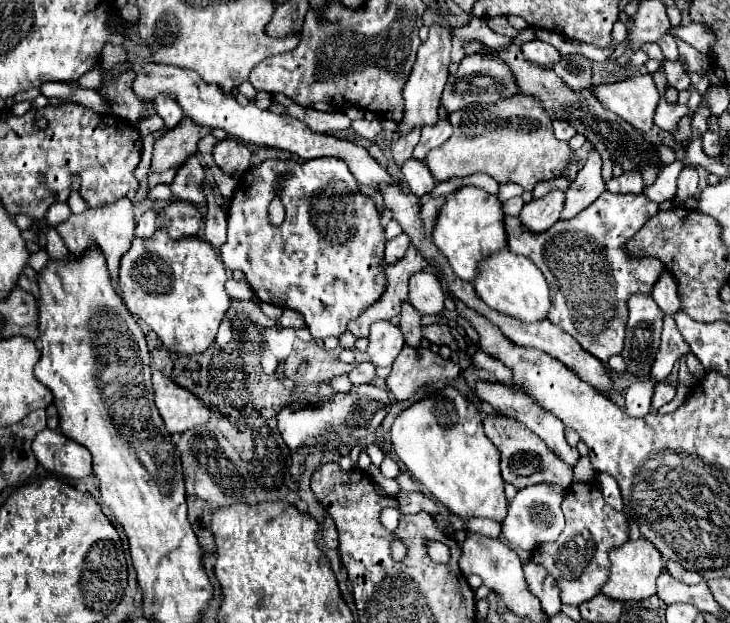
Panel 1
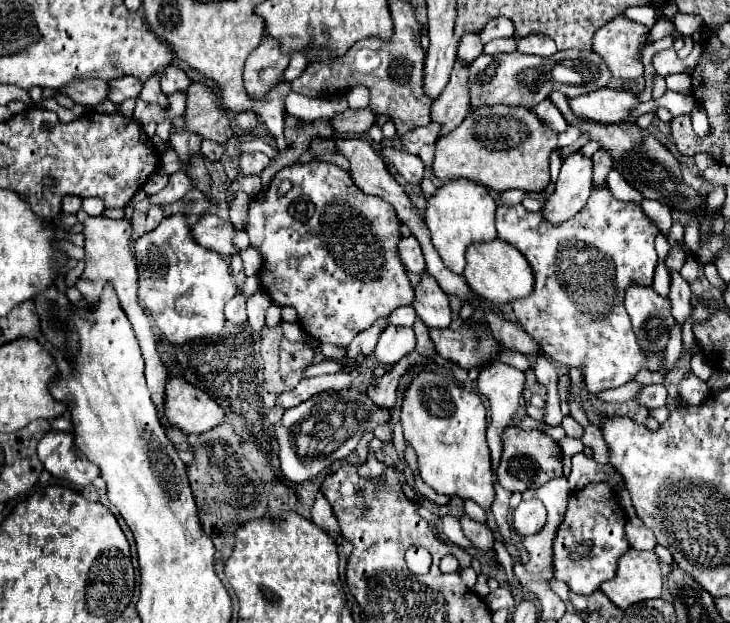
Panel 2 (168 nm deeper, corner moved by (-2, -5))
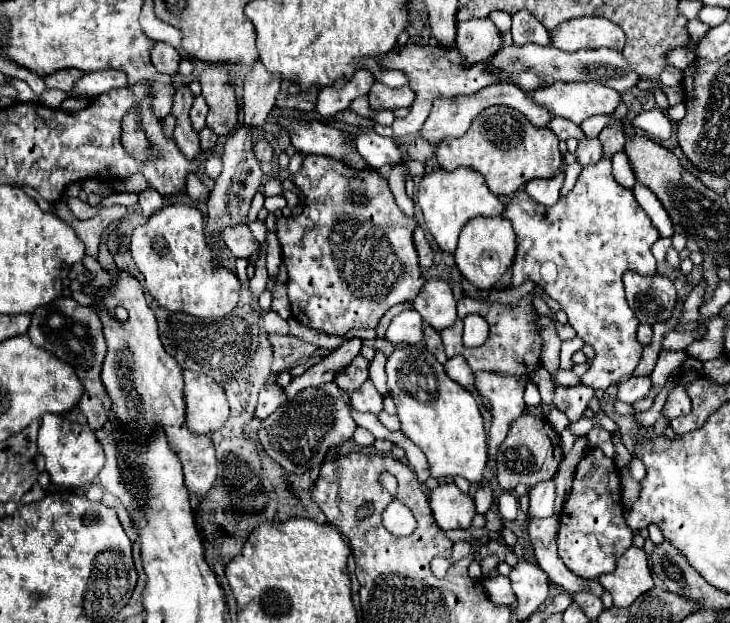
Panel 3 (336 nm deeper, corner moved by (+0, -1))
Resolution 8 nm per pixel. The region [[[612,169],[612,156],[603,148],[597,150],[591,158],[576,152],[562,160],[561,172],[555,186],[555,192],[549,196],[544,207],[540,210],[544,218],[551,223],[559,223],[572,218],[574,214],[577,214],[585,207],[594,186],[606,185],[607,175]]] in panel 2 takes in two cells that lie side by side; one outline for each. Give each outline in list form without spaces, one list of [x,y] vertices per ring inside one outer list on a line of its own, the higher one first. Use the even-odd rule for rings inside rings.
[[[600,148],[591,156],[592,161],[592,178],[593,185],[601,187],[606,185],[606,178],[609,171],[613,169],[613,161],[610,153],[607,150]]]
[[[571,154],[562,160],[561,172],[553,192],[540,210],[551,223],[572,218],[587,204],[593,185],[592,161],[589,156]]]

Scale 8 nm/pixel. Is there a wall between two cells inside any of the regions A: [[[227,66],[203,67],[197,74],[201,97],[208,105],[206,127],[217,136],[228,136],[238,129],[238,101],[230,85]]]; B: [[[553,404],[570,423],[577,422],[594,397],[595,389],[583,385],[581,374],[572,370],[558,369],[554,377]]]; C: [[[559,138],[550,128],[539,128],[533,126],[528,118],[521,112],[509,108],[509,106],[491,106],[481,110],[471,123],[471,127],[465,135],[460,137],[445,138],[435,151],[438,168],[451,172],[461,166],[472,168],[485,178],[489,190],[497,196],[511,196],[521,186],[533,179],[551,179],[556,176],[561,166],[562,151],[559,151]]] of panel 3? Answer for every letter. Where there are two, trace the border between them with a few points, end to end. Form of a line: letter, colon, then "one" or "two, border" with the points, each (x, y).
A: one
B: two, border (554, 380), (567, 386), (581, 383)
C: one

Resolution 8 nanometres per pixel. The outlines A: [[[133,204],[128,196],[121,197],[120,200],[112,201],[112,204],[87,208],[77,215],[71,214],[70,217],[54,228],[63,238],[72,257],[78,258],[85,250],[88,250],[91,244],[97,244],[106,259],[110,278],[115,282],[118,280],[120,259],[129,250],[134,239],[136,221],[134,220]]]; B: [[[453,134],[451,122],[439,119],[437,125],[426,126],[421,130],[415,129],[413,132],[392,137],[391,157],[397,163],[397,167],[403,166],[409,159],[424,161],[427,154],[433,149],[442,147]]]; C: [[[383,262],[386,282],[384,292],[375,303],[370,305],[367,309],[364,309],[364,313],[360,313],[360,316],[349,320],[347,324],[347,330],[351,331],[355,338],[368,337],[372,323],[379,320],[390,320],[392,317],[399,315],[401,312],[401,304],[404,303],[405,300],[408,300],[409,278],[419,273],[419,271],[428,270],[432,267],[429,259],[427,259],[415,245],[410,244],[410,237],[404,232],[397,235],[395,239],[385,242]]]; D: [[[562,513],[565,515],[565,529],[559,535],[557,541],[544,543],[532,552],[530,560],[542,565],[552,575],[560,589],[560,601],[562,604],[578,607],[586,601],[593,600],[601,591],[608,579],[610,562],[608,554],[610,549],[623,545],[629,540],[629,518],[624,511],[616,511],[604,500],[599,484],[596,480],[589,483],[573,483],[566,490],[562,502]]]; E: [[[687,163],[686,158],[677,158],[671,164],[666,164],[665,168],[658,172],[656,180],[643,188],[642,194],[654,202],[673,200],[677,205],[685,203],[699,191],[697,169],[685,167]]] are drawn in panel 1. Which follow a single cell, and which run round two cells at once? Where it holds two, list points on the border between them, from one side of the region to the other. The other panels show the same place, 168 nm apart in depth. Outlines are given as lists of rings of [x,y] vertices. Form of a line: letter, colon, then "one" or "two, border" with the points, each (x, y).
A: one
B: two, border (420, 130), (419, 140), (414, 146), (411, 154), (412, 157)
C: two, border (409, 243), (403, 256), (391, 264), (384, 264)
D: one
E: two, border (685, 167), (676, 178), (676, 189), (672, 196), (673, 199)

